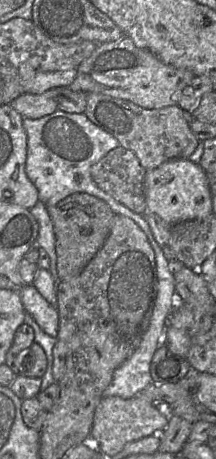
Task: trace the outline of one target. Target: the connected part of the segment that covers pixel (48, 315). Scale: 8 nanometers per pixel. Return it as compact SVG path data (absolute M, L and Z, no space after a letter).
M24 285L20 289L21 301L25 312L30 314L38 326L49 336L57 338L58 313L33 285Z

